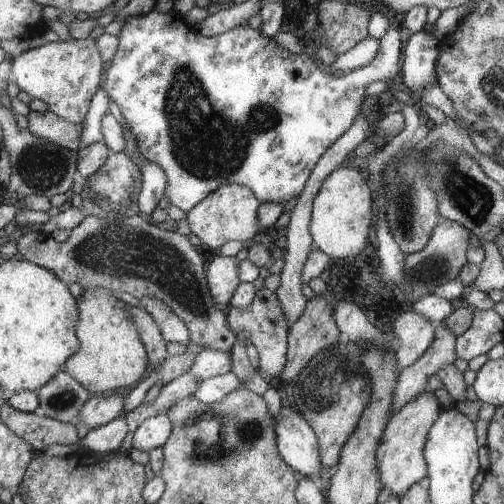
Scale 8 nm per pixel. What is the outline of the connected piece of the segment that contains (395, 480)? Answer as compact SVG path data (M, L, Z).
M429 390L410 400L390 418L378 448L377 458L382 483L391 494L401 498L413 485L427 481L429 470L425 455L426 442L430 430L442 414L443 408L439 398L435 396L434 391Z

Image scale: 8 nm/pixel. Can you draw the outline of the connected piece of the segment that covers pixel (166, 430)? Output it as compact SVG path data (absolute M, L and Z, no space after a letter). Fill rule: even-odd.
M161 413L142 422L134 432L134 448L149 452L164 447L173 432L171 417Z

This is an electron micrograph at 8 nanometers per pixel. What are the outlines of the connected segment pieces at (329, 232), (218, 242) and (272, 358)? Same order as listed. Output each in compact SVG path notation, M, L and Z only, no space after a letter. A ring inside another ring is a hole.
M346 163L327 177L314 200L310 224L314 246L325 251L331 258L357 258L367 248L371 224L373 224L373 192L371 192L371 186L363 178L361 170L351 168Z
M241 183L221 185L187 213L188 226L201 240L203 247L217 250L229 241L243 241L249 245L261 238L262 228L258 211L261 204L258 195L247 185Z
M267 288L259 289L255 300L245 308L228 306L227 320L235 331L245 329L250 333L250 340L258 351L258 368L267 374L267 378L280 376L286 369L290 338L289 319L286 317L279 295Z

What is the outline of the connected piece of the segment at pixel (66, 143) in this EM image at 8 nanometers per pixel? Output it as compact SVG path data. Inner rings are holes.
M33 110L29 116L29 126L43 140L52 142L61 148L78 152L83 147L81 132L83 125L74 125L66 118L51 110L39 112Z

